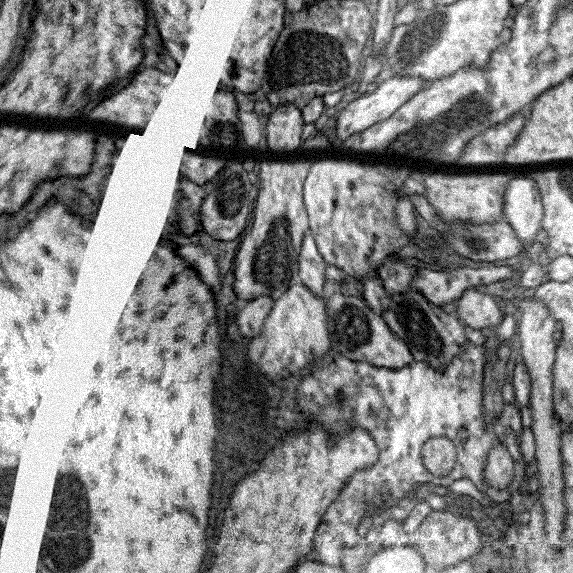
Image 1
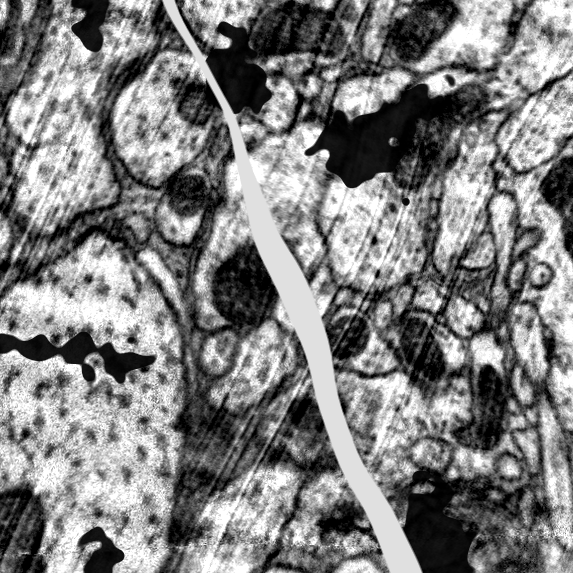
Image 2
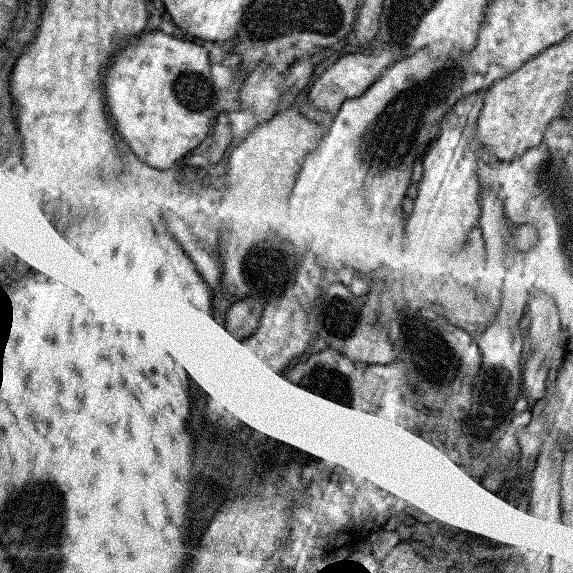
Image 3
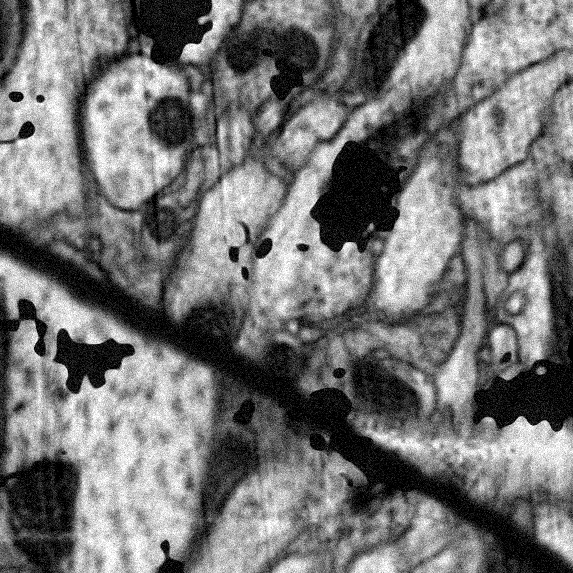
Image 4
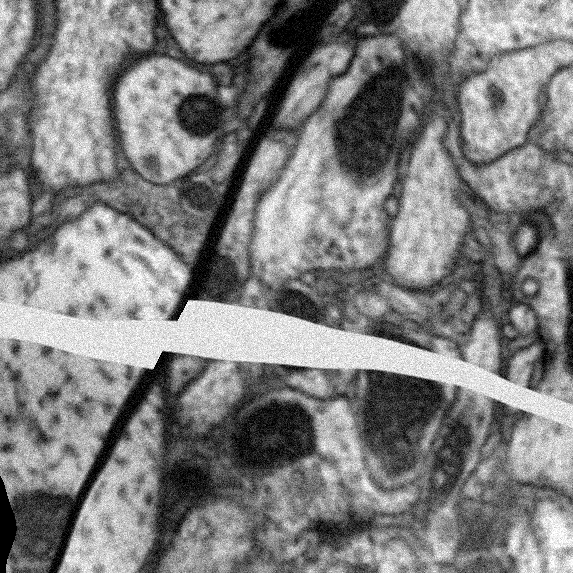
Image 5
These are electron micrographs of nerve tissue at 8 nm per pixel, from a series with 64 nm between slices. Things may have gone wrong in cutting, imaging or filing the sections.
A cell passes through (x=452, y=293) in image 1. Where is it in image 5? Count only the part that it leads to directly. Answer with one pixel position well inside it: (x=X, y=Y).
(x=369, y=304)

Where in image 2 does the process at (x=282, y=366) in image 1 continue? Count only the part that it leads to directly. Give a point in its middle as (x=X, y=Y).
(x=265, y=360)

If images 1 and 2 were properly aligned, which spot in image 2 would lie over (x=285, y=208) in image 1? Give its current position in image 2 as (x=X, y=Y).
(x=288, y=220)

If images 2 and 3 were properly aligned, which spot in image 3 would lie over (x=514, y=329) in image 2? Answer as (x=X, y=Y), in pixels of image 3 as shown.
(x=532, y=329)

